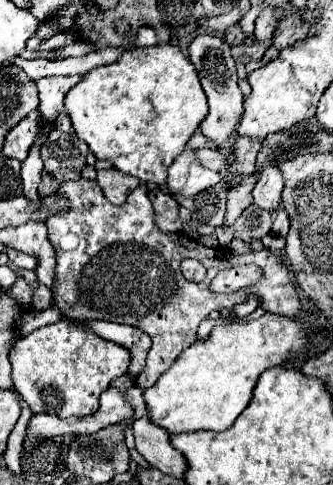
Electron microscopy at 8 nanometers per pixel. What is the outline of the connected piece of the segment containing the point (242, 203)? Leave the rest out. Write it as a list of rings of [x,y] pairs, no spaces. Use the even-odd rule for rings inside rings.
[[[258,175],[246,177],[240,185],[236,185],[236,187],[228,193],[228,205],[226,205],[226,215],[224,215],[224,227],[234,225],[234,221],[238,219],[238,215],[252,203],[252,187],[254,187],[256,179],[258,179]]]

